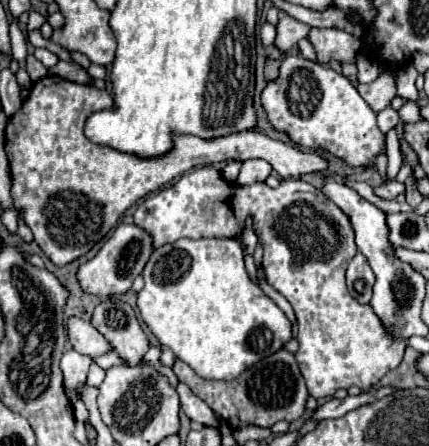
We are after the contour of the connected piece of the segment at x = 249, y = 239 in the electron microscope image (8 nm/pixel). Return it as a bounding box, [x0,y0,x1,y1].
[242,221,258,255]

